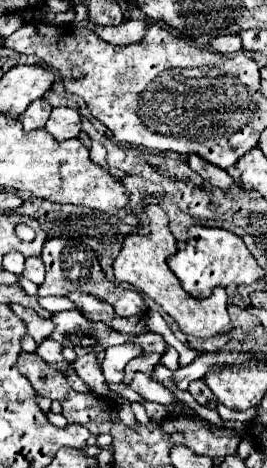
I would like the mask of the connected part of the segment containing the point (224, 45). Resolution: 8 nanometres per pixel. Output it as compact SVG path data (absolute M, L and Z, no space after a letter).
M231 34L221 36L221 38L215 38L215 40L211 42L211 46L213 46L213 50L219 52L219 54L233 54L233 52L239 52L239 50L243 48L241 38L239 38L239 36L231 36Z

